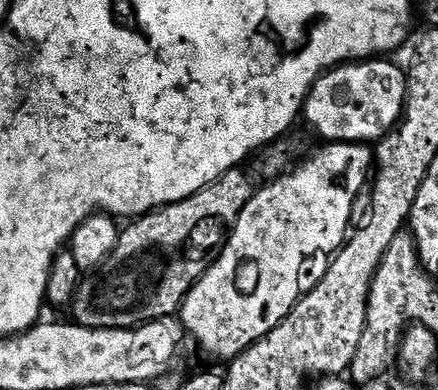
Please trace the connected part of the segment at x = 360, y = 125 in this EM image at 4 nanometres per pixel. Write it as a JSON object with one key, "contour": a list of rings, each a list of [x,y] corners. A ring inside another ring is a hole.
{"contour":[[[374,57],[372,59],[366,59],[364,61],[350,61],[348,63],[342,63],[340,67],[333,67],[325,74],[320,75],[316,81],[313,82],[313,87],[309,91],[308,97],[305,99],[305,106],[303,108],[303,119],[309,122],[309,127],[317,135],[322,135],[322,140],[331,143],[359,143],[362,145],[373,145],[378,141],[385,138],[390,131],[401,121],[405,111],[405,98],[407,97],[407,85],[409,84],[406,72],[401,71],[393,63],[388,63],[390,60],[385,57]]]}

